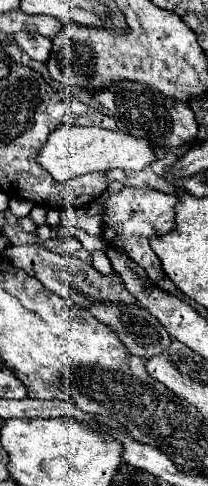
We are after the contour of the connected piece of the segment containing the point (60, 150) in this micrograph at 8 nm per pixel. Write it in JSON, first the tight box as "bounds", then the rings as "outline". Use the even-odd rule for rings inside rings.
{"bounds":[38,126,156,182],"outline":[[[60,126],[56,132],[50,134],[48,142],[44,144],[38,162],[42,168],[46,168],[54,180],[66,182],[76,176],[100,172],[100,170],[112,170],[112,168],[122,168],[122,170],[142,170],[148,164],[156,160],[154,150],[148,140],[144,138],[134,138],[126,132],[110,132],[102,130],[98,126]]]}

